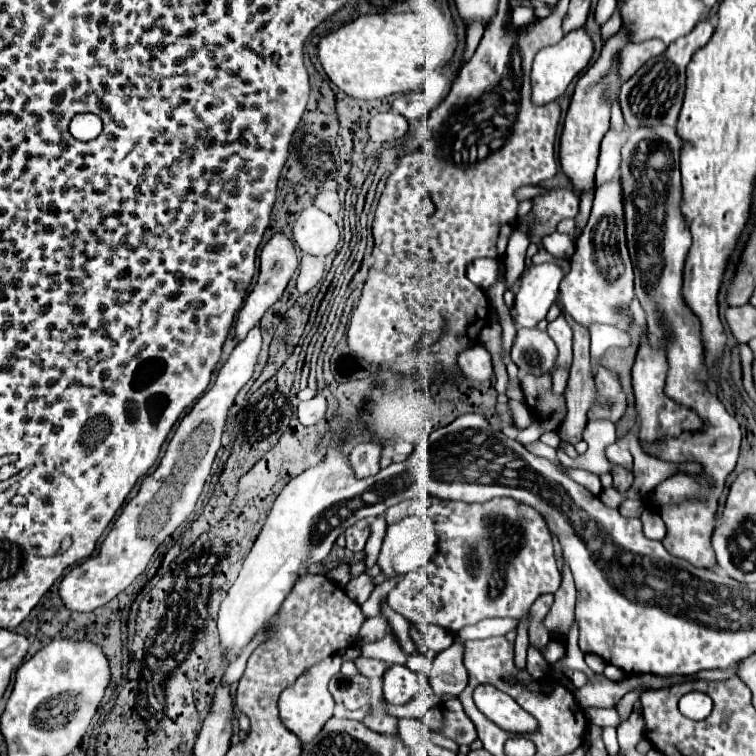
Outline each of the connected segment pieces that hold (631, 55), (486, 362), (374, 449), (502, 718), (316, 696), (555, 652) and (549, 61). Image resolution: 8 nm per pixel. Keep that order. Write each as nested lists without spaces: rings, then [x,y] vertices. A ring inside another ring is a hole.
[[[650,39],[642,43],[628,43],[622,49],[620,61],[618,61],[620,79],[628,81],[630,75],[634,75],[638,67],[642,67],[650,57],[658,57],[658,53],[664,53],[664,51],[666,51],[666,45],[658,39]]]
[[[474,345],[472,349],[462,351],[458,357],[458,367],[462,375],[472,381],[490,381],[494,377],[492,355],[482,345]]]
[[[374,441],[356,445],[348,453],[348,461],[350,461],[350,467],[354,469],[354,477],[358,477],[358,479],[370,477],[380,471],[380,463],[378,463],[380,461],[380,445]]]
[[[480,685],[474,691],[476,707],[490,717],[496,725],[508,731],[536,731],[536,721],[530,717],[510,695],[502,693],[492,685]]]
[[[330,657],[314,667],[310,667],[302,677],[298,677],[298,681],[288,687],[278,701],[278,709],[280,709],[280,719],[286,725],[286,729],[290,729],[294,735],[300,737],[302,743],[312,741],[324,727],[324,723],[332,717],[334,713],[334,699],[328,691],[328,683],[330,679],[340,671],[342,665],[342,657]]]
[[[550,641],[550,643],[546,645],[546,649],[542,651],[542,655],[546,657],[548,663],[560,661],[560,659],[564,657],[564,653],[566,653],[566,645],[564,645],[562,641]]]
[[[584,27],[564,35],[560,43],[540,49],[532,67],[532,101],[536,105],[544,105],[558,99],[566,91],[570,81],[588,67],[592,55],[594,55],[594,43],[590,39],[590,33]]]

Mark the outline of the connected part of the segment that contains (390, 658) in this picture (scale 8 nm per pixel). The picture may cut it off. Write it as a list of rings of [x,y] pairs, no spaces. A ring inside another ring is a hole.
[[[390,631],[386,633],[384,639],[380,639],[380,641],[376,641],[376,643],[362,645],[360,651],[362,651],[364,657],[382,659],[382,661],[386,661],[388,665],[394,665],[394,663],[406,663],[406,655],[404,655],[402,647],[396,643],[396,639],[392,637]]]

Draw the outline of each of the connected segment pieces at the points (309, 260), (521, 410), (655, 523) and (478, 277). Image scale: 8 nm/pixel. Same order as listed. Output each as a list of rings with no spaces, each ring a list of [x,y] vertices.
[[[302,255],[300,261],[300,273],[298,273],[298,291],[306,293],[310,291],[324,275],[324,259],[320,257],[310,257],[310,255]]]
[[[510,401],[508,405],[510,405],[512,417],[514,417],[514,423],[516,423],[516,427],[518,427],[518,429],[522,430],[534,421],[534,419],[532,419],[532,415],[530,415],[530,411],[528,411],[524,405],[520,405],[520,403],[516,403],[516,401]]]
[[[646,507],[640,519],[644,535],[649,539],[662,541],[666,535],[666,527],[658,513]]]
[[[478,259],[472,261],[466,269],[468,279],[478,285],[480,289],[490,289],[492,285],[496,285],[496,281],[500,279],[500,261],[498,259]]]

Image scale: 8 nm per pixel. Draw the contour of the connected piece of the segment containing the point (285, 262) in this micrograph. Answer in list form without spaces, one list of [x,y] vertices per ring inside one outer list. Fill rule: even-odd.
[[[274,233],[270,237],[270,241],[262,247],[262,253],[260,253],[260,275],[258,275],[258,281],[254,285],[254,289],[250,291],[250,295],[246,297],[244,301],[244,307],[240,309],[238,313],[238,321],[236,321],[236,337],[242,341],[246,337],[246,333],[260,323],[262,315],[266,313],[268,307],[274,305],[274,301],[284,293],[290,277],[294,275],[298,267],[298,255],[296,255],[296,249],[294,249],[294,243],[284,235],[284,233]]]

